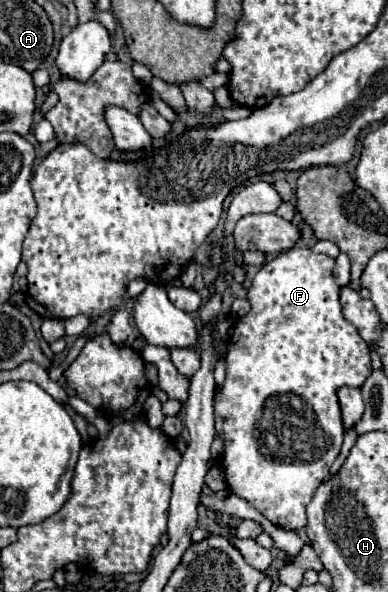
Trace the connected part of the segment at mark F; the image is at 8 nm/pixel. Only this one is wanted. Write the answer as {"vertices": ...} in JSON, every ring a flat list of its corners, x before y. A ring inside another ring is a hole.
{"vertices":[[293,247,285,253,279,253,275,259,267,261,261,267,261,271,255,275,253,285,247,291,247,301,251,303,251,311,245,317,241,317,233,327,233,333,231,333,229,343,227,343,227,355,225,355,227,377,225,377,223,387,215,393,215,429,225,439,225,453,223,453,221,465,223,465,223,471,225,471,227,487,229,487,231,493,245,499,251,507,255,507,273,525,279,525,283,529,293,529,295,531,295,529,301,529,301,527,307,525,305,507,313,499,315,489,329,477,329,467,333,465,333,461,337,459,337,455,341,451,341,441,343,441,343,435,345,435,345,427,341,423,337,389,341,389,341,387,361,387,371,373,369,347,363,341,363,337,359,335,357,327,351,325,343,317,341,303,339,303,339,291,341,291,341,287,337,285,337,281,333,277,333,259,327,257,327,255,317,255,311,249]]}

